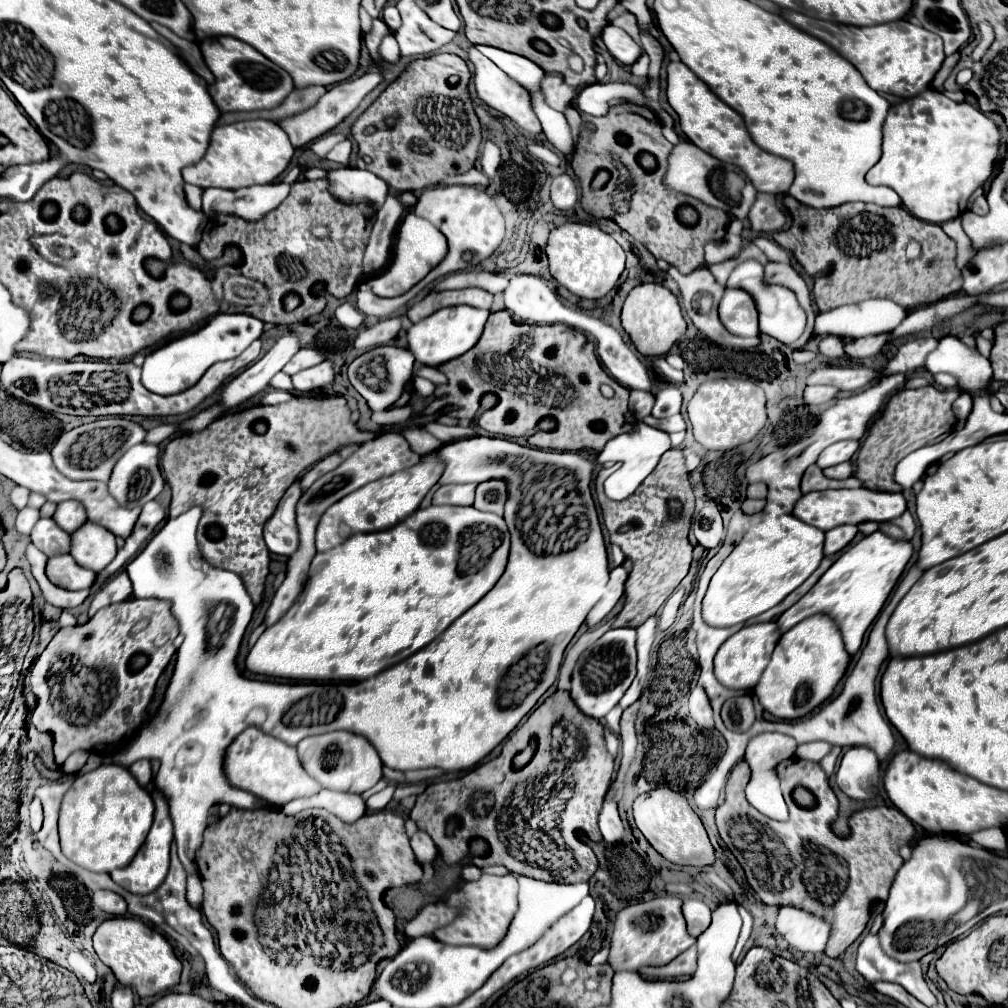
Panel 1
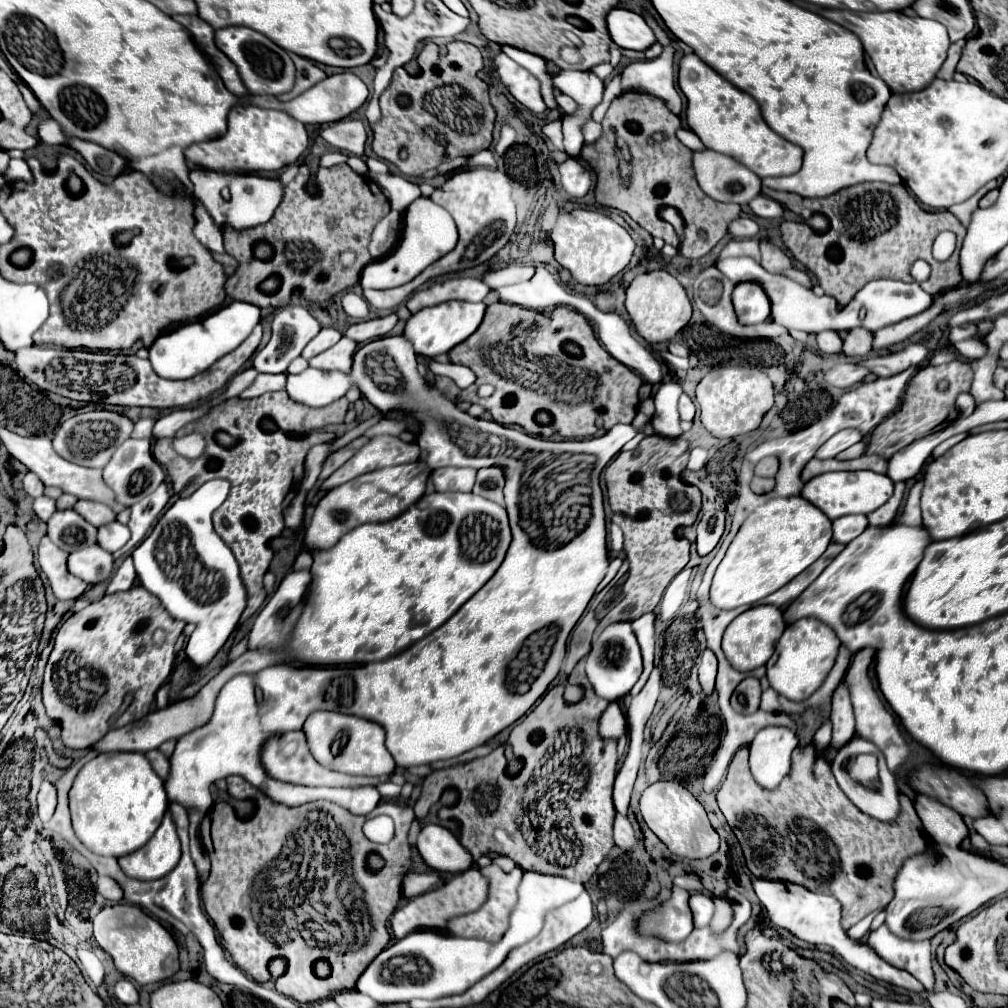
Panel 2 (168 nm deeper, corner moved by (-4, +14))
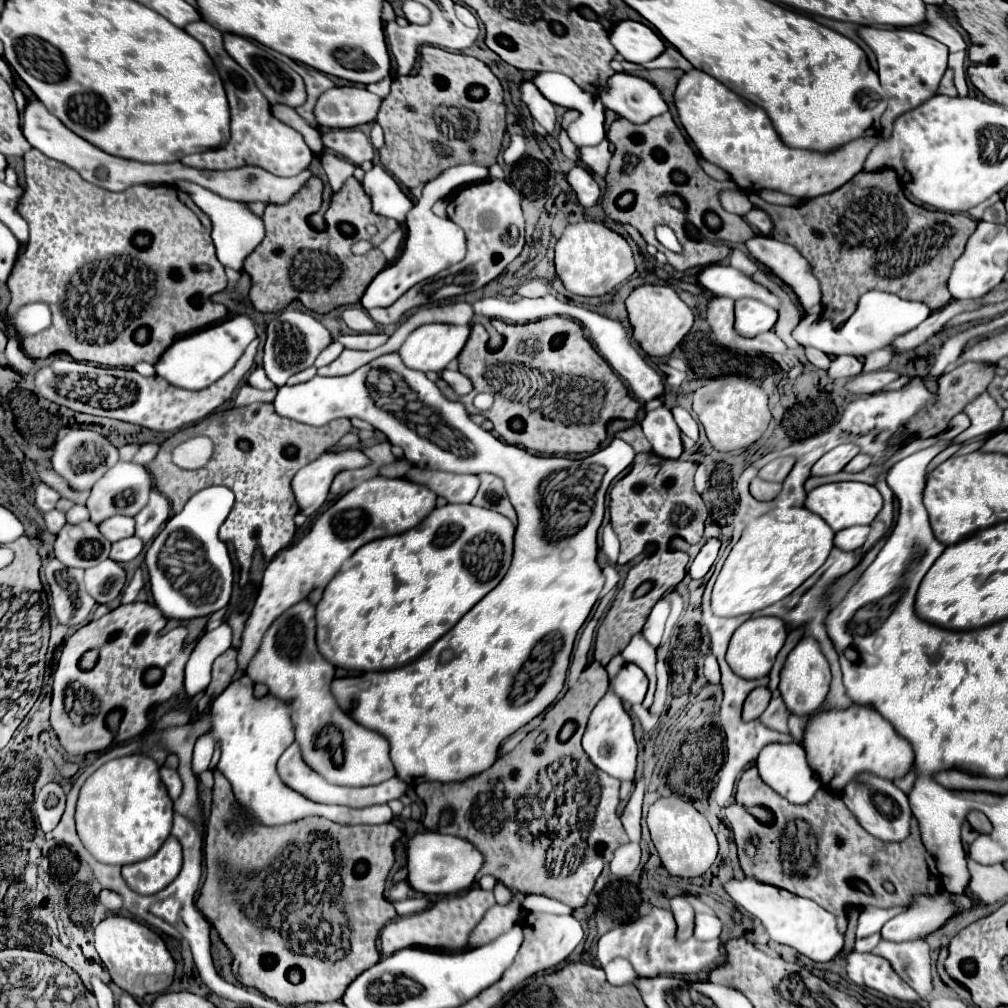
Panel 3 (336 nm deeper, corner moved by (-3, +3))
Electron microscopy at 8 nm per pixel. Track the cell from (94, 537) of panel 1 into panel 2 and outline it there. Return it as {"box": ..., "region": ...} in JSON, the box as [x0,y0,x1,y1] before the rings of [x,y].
{"box":[97,522,131,552],"region":[[[109,522],[107,526],[97,528],[97,544],[107,552],[117,552],[127,544],[129,538],[131,538],[129,528],[119,522]]]}

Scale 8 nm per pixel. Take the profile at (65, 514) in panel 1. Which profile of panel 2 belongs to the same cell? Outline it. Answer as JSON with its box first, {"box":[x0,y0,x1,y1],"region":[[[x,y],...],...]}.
{"box":[73,500,115,526],"region":[[[79,500],[73,510],[77,514],[81,514],[83,518],[87,518],[87,522],[91,522],[93,526],[101,526],[107,522],[115,520],[115,512],[111,512],[105,504],[101,502],[87,502],[87,500]]]}

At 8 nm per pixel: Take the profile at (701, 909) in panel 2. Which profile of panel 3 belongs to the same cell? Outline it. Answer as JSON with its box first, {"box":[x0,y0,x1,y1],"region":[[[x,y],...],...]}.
{"box":[694,913,722,939],"region":[[[698,913],[696,915],[696,929],[694,929],[694,937],[696,939],[718,939],[722,931],[722,921],[716,917],[716,915],[704,915],[704,913]]]}

